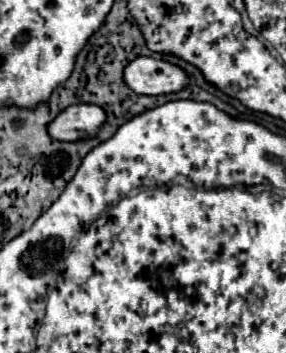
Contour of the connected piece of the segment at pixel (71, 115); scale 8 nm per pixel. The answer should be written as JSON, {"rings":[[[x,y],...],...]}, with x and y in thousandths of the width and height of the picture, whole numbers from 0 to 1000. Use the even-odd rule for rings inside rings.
{"rings":[[[262,295],[262,300],[241,300],[227,317],[213,317],[171,351],[171,380],[192,397],[227,397],[227,402],[304,397],[304,391],[339,385],[367,340],[374,340],[374,323],[353,300]]]}

